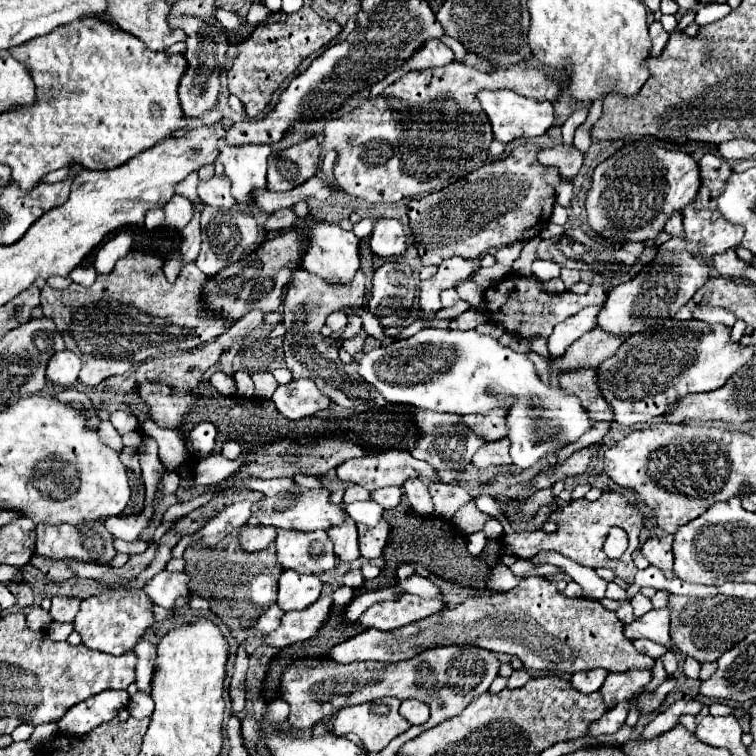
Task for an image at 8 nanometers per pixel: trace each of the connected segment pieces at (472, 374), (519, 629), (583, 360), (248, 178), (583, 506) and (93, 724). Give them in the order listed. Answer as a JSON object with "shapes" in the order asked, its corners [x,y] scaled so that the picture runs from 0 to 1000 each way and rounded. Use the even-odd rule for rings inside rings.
{"shapes":[[[[563,433],[540,448],[529,448],[513,459],[492,459],[481,464],[474,475],[474,493],[481,504],[495,509],[505,525],[516,533],[548,536],[556,541],[585,544],[585,546],[646,546],[651,541],[669,544],[672,581],[675,581],[675,604],[683,618],[696,620],[712,612],[720,602],[738,597],[759,583],[765,583],[775,570],[786,565],[780,557],[780,546],[770,538],[767,528],[741,509],[720,507],[704,478],[693,467],[683,467],[675,459],[661,456],[648,443],[638,443],[632,438],[603,438],[603,435],[579,435]]],[[[714,761],[688,766],[680,779],[667,784],[640,782],[624,787],[603,806],[585,806],[579,813],[569,813],[569,819],[558,819],[558,824],[545,824],[542,829],[521,835],[484,832],[442,853],[434,869],[447,877],[487,872],[526,877],[569,856],[587,853],[627,853],[656,864],[672,864],[685,869],[696,885],[751,893],[791,882],[807,890],[865,882],[865,872],[841,861],[836,845],[825,840],[825,824],[812,808],[804,808],[788,792],[754,792],[741,784],[730,769]]],[[[786,433],[783,438],[778,438],[775,443],[770,443],[765,451],[759,451],[751,459],[751,467],[733,480],[733,488],[749,491],[749,488],[791,483],[807,475],[831,446],[833,440],[812,443],[812,440],[796,438],[796,433]]],[[[299,184],[288,187],[288,213],[307,239],[307,258],[315,271],[331,271],[333,250],[352,247],[352,216],[357,192],[302,192]]],[[[804,649],[799,652],[791,663],[778,663],[778,660],[762,660],[746,671],[735,671],[728,684],[722,687],[722,692],[735,692],[738,700],[733,705],[722,705],[717,700],[709,702],[677,702],[677,705],[667,705],[664,708],[664,718],[672,726],[675,734],[685,737],[685,739],[706,739],[712,731],[717,729],[735,729],[757,742],[762,742],[765,747],[775,747],[783,753],[791,750],[804,750],[812,753],[815,761],[820,766],[825,766],[828,771],[839,771],[839,761],[844,758],[839,742],[836,742],[836,729],[844,724],[844,710],[854,694],[854,684],[849,679],[849,671],[841,665],[833,665],[823,652],[817,649]],[[810,697],[823,697],[831,705],[831,726],[820,739],[804,739],[802,731],[796,729],[796,721],[804,710],[804,702]]],[[[135,914],[108,930],[95,935],[79,954],[77,964],[82,972],[111,972],[156,946],[161,935],[169,933],[169,914]]]]}

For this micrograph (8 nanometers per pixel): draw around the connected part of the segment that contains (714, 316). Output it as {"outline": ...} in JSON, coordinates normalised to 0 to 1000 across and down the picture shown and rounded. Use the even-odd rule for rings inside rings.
{"outline":[[[921,403],[915,417],[926,425],[934,425],[934,427],[955,427],[955,430],[971,430],[974,427],[974,417],[966,409],[958,409],[958,406]]]}

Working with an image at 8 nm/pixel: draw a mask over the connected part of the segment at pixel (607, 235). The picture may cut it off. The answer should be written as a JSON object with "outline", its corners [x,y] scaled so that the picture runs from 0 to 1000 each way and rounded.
{"outline":[[[852,184],[836,187],[836,189],[828,189],[817,202],[812,202],[786,224],[783,250],[778,253],[778,261],[775,261],[778,295],[794,313],[815,324],[820,319],[852,321],[857,316],[865,316],[878,303],[878,292],[886,287],[886,282],[899,279],[907,269],[913,269],[921,253],[923,253],[923,216],[913,205],[870,194]]]}

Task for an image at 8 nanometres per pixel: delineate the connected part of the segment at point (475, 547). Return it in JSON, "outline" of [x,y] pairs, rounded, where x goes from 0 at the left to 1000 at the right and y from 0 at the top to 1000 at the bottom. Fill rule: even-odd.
{"outline":[[[635,702],[618,709],[618,726],[624,734],[632,734],[643,721],[643,708]]]}

